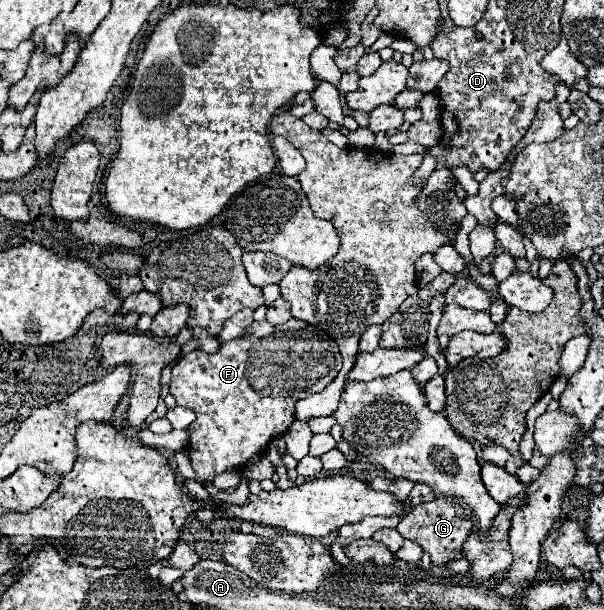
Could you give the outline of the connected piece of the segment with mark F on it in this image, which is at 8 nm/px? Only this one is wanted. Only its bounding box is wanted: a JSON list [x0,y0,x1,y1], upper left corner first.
[171,318,341,482]

